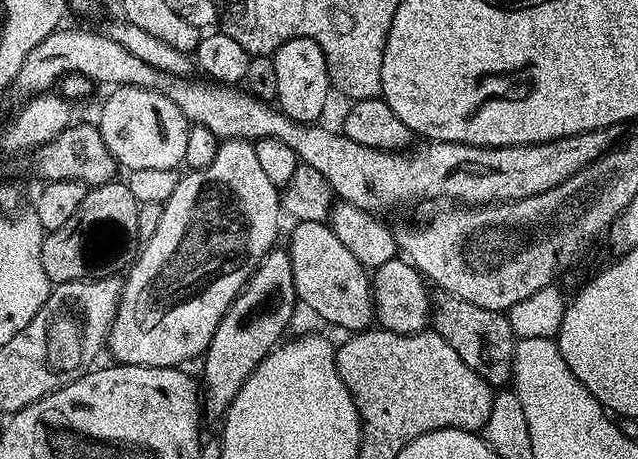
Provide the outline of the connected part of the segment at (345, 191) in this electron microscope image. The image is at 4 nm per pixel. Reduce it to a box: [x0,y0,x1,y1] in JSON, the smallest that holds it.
[16,29,620,213]

